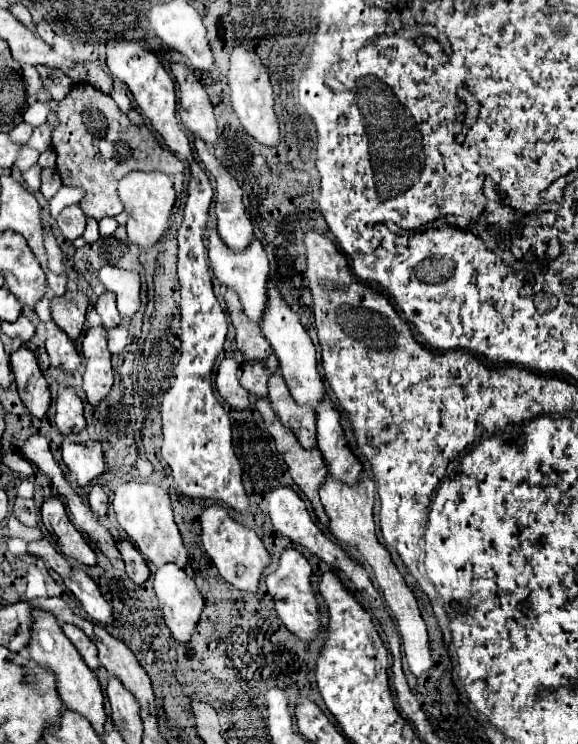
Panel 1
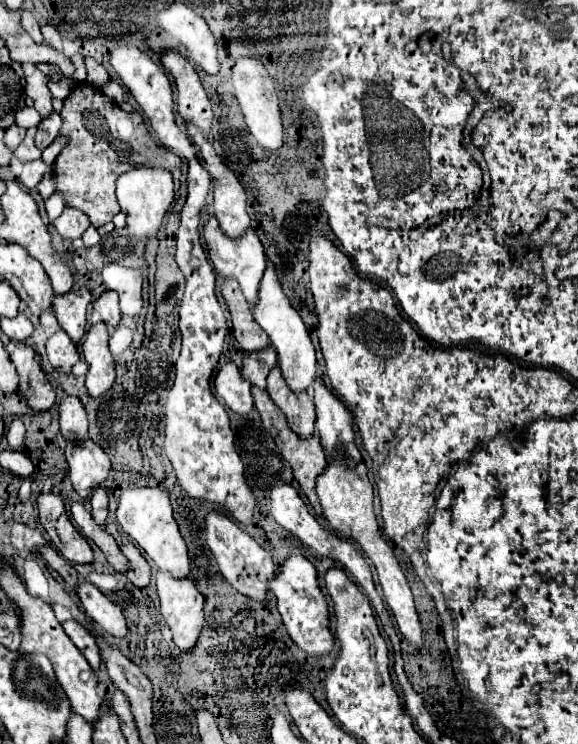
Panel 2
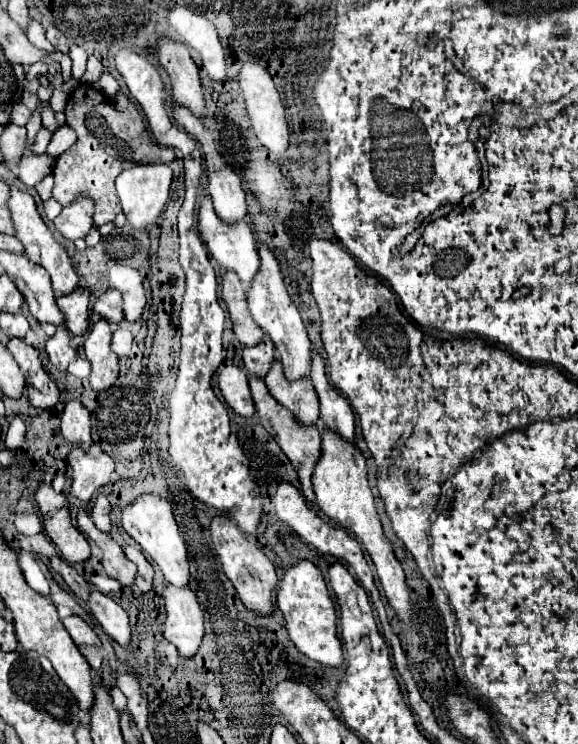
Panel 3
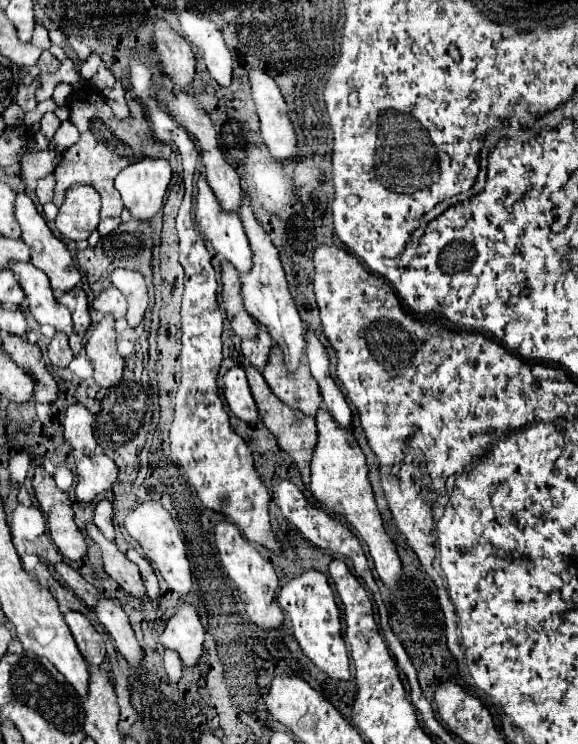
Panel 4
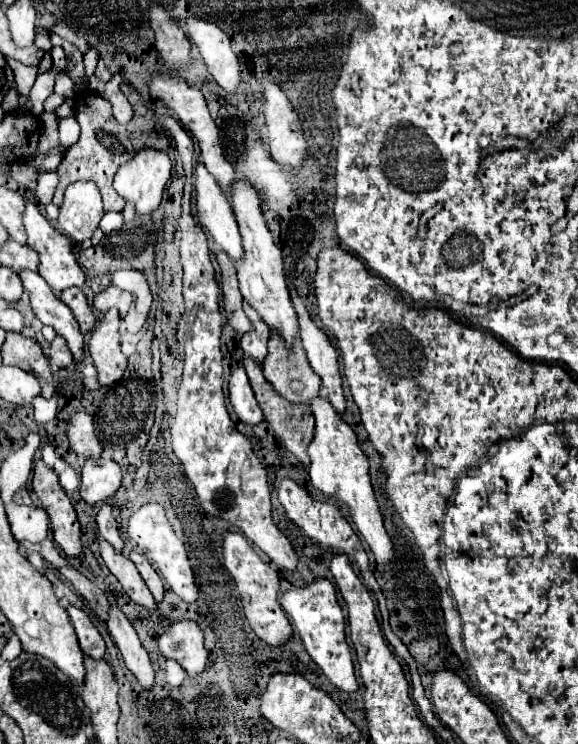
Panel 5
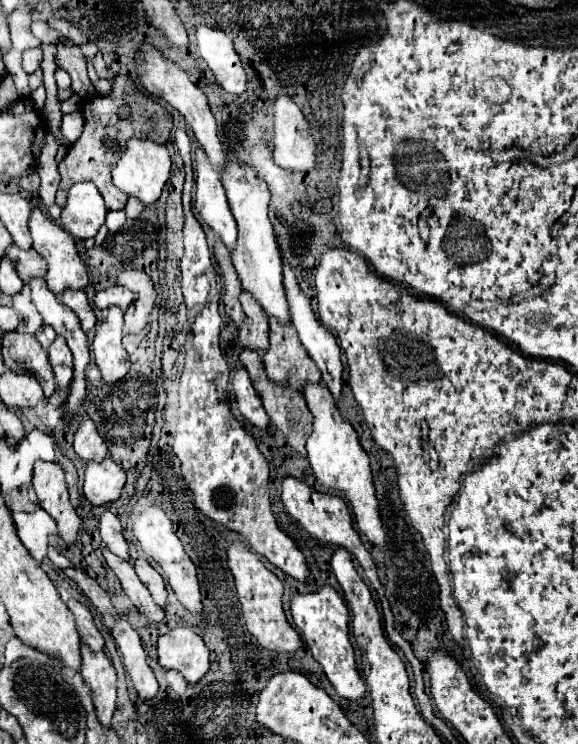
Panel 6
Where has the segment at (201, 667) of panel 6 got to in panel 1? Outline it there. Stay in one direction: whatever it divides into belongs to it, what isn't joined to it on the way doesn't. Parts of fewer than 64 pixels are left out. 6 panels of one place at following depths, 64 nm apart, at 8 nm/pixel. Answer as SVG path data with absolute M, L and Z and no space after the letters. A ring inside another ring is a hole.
M166 564L166 566L158 568L154 574L154 592L160 600L160 610L162 610L166 626L172 632L172 638L186 644L192 638L192 634L196 632L196 624L198 624L202 608L204 608L204 598L198 592L194 580L190 576L186 576L186 572L180 570L176 564Z

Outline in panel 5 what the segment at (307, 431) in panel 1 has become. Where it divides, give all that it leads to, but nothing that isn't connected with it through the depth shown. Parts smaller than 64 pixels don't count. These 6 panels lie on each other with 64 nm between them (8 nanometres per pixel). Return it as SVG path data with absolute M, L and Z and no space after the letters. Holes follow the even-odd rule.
M276 330L270 332L270 342L268 342L268 356L264 358L262 362L262 370L264 370L264 376L266 380L276 388L276 392L280 396L284 396L286 400L292 400L292 402L304 402L308 404L316 394L318 394L318 388L320 388L320 376L312 370L306 354L304 354L304 348L300 346L300 340L292 342L292 346L288 346L284 342L284 338L280 338L280 334L276 334Z

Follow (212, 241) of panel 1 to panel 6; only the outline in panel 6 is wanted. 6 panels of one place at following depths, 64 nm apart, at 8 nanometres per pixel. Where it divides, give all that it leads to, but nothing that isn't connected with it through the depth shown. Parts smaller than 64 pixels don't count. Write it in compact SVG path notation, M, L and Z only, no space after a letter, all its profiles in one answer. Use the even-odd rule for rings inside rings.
M202 148L194 152L196 168L196 210L214 234L232 250L236 246L236 220L232 218L226 192L220 182L220 172L212 168Z

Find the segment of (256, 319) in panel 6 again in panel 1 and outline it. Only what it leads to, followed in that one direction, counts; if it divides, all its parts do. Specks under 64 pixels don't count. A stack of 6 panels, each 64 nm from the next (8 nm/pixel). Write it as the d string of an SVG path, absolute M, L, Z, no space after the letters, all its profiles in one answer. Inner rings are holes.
M270 354L266 362L244 362L240 384L244 384L252 396L266 396L266 382L276 370L278 362L274 354Z

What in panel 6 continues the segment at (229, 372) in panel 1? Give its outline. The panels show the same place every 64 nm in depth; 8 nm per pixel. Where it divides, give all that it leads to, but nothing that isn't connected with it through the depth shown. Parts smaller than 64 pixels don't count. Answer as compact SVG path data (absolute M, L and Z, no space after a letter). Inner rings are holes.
M242 368L236 372L234 380L234 392L236 392L236 398L238 398L238 408L242 412L242 416L256 428L268 432L270 430L270 418L260 402L260 396L256 392L256 388L252 386L252 380L248 376L248 372Z

